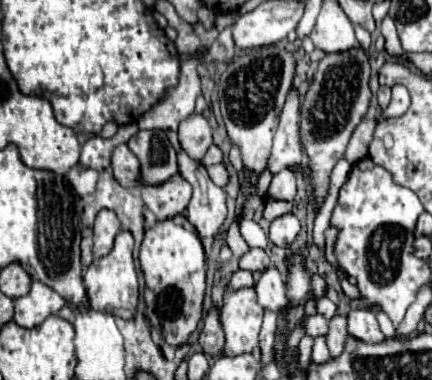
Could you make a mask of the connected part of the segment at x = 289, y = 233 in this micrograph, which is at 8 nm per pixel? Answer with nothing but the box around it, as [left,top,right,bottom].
[270,213,300,247]

